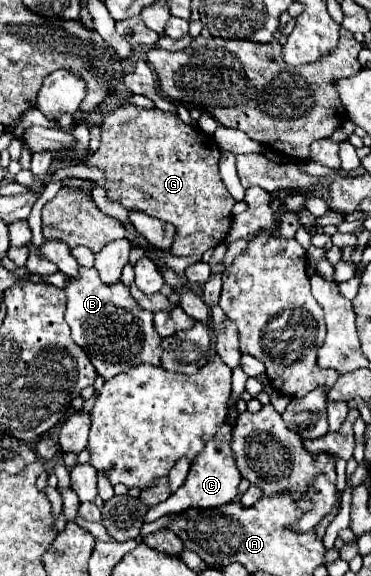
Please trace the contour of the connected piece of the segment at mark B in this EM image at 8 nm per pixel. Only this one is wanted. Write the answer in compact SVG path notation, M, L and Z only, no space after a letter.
M80 267L80 277L68 283L66 295L66 321L70 325L72 339L88 353L98 375L112 379L138 363L160 365L162 337L154 329L152 313L138 307L138 303L130 297L126 285L106 285L100 281L94 269Z

